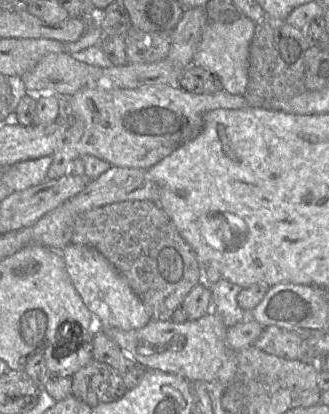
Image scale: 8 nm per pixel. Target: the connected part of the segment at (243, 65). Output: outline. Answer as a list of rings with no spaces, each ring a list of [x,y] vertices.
[[[242,16],[232,23],[208,21],[203,28],[194,64],[215,74],[223,84],[224,91],[233,95],[245,95],[248,85],[250,44],[256,23]]]

